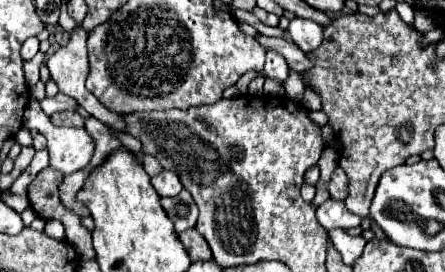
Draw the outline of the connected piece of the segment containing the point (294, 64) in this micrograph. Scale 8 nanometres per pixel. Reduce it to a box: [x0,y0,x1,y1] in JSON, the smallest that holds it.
[257,35,313,73]

